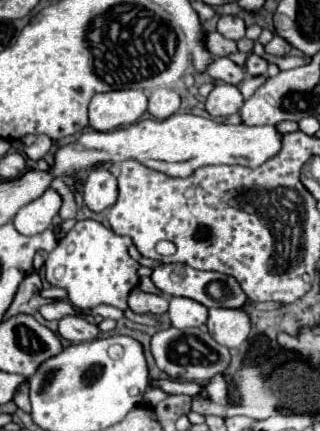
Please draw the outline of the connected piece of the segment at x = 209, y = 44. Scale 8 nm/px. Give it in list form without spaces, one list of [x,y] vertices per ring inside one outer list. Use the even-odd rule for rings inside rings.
[[[210,31],[210,33],[204,35],[204,47],[214,57],[222,57],[222,55],[230,55],[230,53],[238,51],[236,43],[226,39],[226,37],[222,37],[218,31]]]

